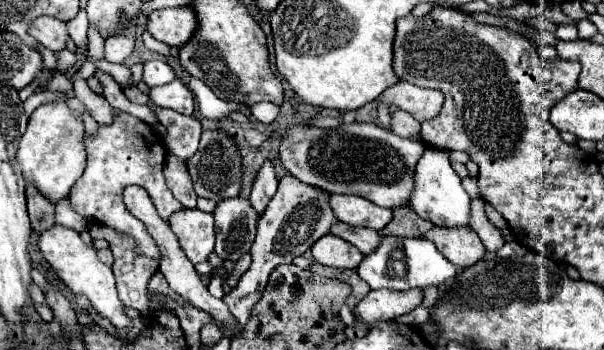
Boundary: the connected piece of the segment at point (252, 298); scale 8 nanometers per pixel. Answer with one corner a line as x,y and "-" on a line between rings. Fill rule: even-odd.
285,174
279,180
279,190
265,208
263,216
257,224
257,236
251,246
251,268
241,276
237,288
233,288
223,300
229,306
231,314
239,320
241,326
245,326
251,308
261,298
267,278
279,264
289,264
293,258
303,256
321,236
329,234
331,226
335,226
339,220
335,220
335,214
329,206
329,192
323,192
321,188
315,188
311,184
303,184
301,180
295,180
295,176

